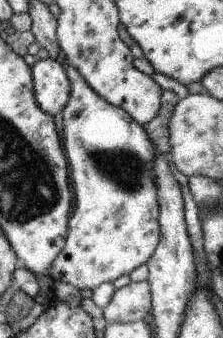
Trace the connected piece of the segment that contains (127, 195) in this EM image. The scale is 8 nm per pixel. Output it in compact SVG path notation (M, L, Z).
M63 49L59 51L59 57L57 61L64 65L64 68L68 72L69 81L72 82L71 99L68 100L68 104L65 105L63 111L63 141L65 141L65 153L68 154L69 165L72 166L73 185L76 186L76 208L73 210L71 217L71 223L69 224L69 232L67 243L65 244L64 251L56 259L56 265L53 265L53 273L51 279L55 281L63 281L63 283L69 283L78 290L92 289L99 287L101 283L107 283L107 281L115 281L123 275L130 275L131 271L135 271L139 265L146 264L155 255L156 249L160 245L160 200L159 200L159 186L156 184L155 171L155 153L156 148L153 145L153 140L149 137L149 133L145 130L140 122L135 121L129 113L125 113L124 109L119 109L116 105L111 105L105 98L102 98L100 94L96 92L85 81L84 76L80 73L79 69L71 67L67 61L65 61L65 53Z

